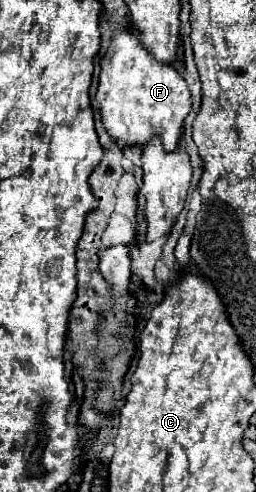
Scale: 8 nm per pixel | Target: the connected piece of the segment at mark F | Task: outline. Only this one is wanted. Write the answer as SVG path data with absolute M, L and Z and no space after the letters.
M119 29L101 59L97 101L107 133L121 145L145 145L153 135L163 139L165 149L175 149L183 121L191 111L191 93L185 79L171 67L159 63L143 45L137 29Z

